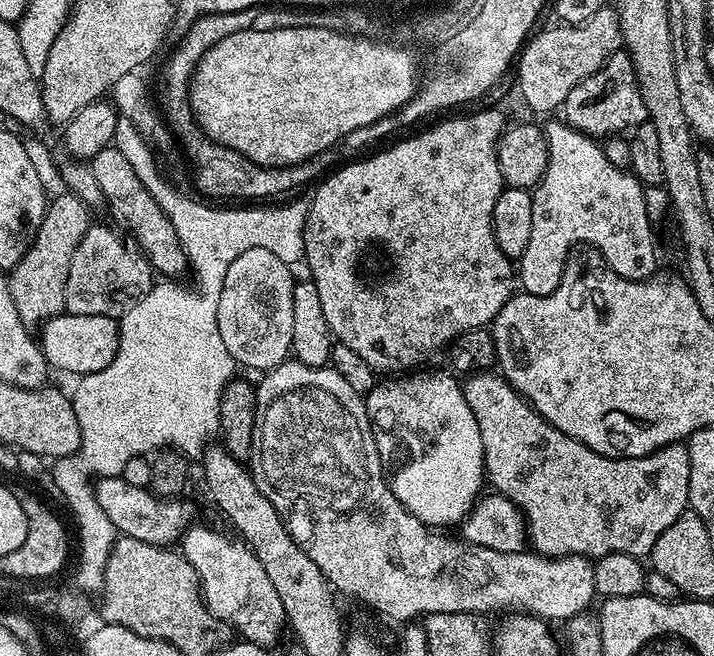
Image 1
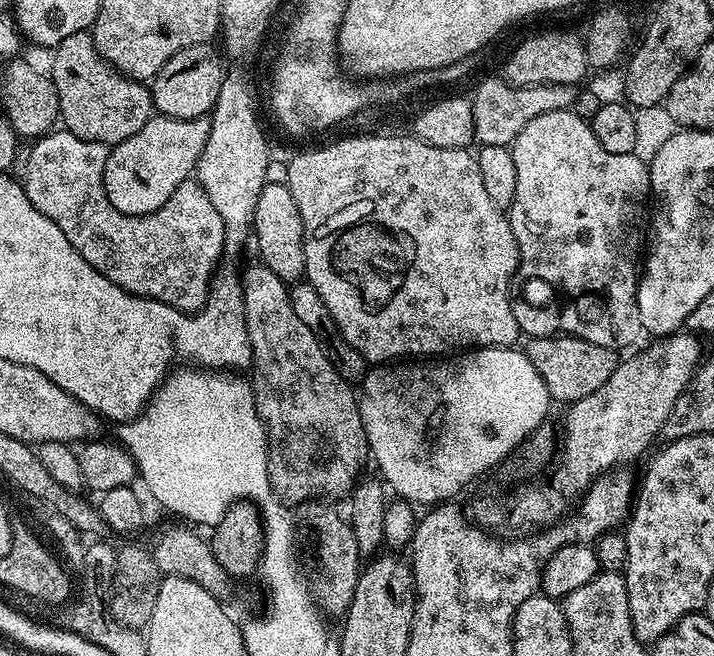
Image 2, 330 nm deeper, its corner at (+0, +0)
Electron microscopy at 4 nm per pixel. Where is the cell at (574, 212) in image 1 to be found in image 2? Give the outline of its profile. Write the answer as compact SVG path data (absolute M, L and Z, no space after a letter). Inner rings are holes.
M571 110L563 112L551 112L550 114L538 114L518 134L516 141L510 146L514 154L514 166L518 169L518 190L514 194L514 202L506 210L508 225L514 234L514 242L518 242L520 251L519 271L549 284L552 288L560 291L560 297L553 304L545 308L535 308L528 300L513 299L512 309L514 310L514 322L518 322L521 333L525 337L535 338L538 336L554 336L564 333L570 336L577 336L580 340L594 342L594 346L606 346L623 350L642 336L640 319L638 318L638 298L636 297L636 286L638 283L638 265L642 260L642 240L640 244L640 231L645 231L644 207L650 204L650 193L652 191L652 180L648 177L648 164L640 161L632 154L610 154L610 150L602 147L602 142L594 138L594 130L589 121L578 118L578 114Z

